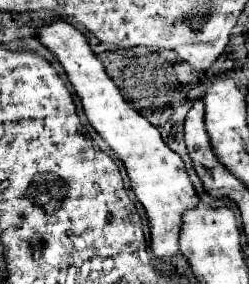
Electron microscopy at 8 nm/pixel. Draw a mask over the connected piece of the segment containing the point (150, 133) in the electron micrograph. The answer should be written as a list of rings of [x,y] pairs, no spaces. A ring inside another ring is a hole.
[[[57,20],[49,26],[35,28],[33,34],[39,42],[49,48],[61,62],[69,82],[73,84],[77,96],[85,106],[89,124],[99,132],[99,136],[109,144],[109,148],[123,160],[127,176],[131,180],[131,190],[143,204],[151,228],[151,250],[161,260],[171,260],[179,252],[179,230],[183,226],[183,210],[195,208],[199,196],[185,172],[183,160],[173,152],[161,138],[159,130],[149,124],[137,110],[133,110],[121,96],[115,82],[107,76],[103,64],[95,56],[87,38],[71,24]]]

